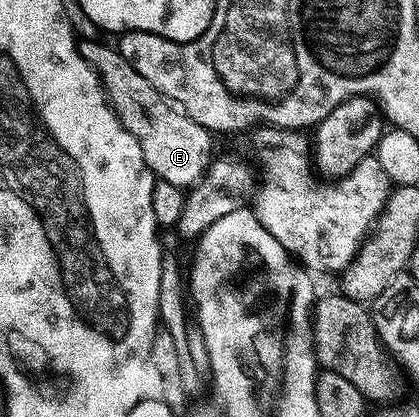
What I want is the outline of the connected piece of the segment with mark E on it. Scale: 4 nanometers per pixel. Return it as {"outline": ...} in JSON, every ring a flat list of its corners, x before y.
{"outline":[[82,39,78,44,80,57,92,65,98,74,98,80,106,90,106,101,116,113,120,125,140,141,140,153,144,153,144,161,148,169,157,178,172,181,172,185,189,189,201,179,206,168,210,165,211,132,201,127,188,113,184,113,182,106,173,103,156,85,144,81,140,73,118,51,117,46,97,43,94,39]]}

